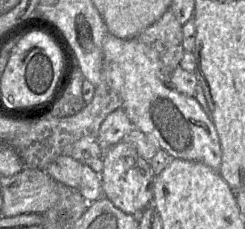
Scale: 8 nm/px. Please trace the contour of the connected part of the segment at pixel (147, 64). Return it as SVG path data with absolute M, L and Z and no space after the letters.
M107 33L103 41L103 59L116 64L122 72L122 108L135 128L147 134L173 158L199 161L214 170L219 169L222 151L214 124L195 97L185 96L172 86L171 74L154 49L136 37L121 39Z

